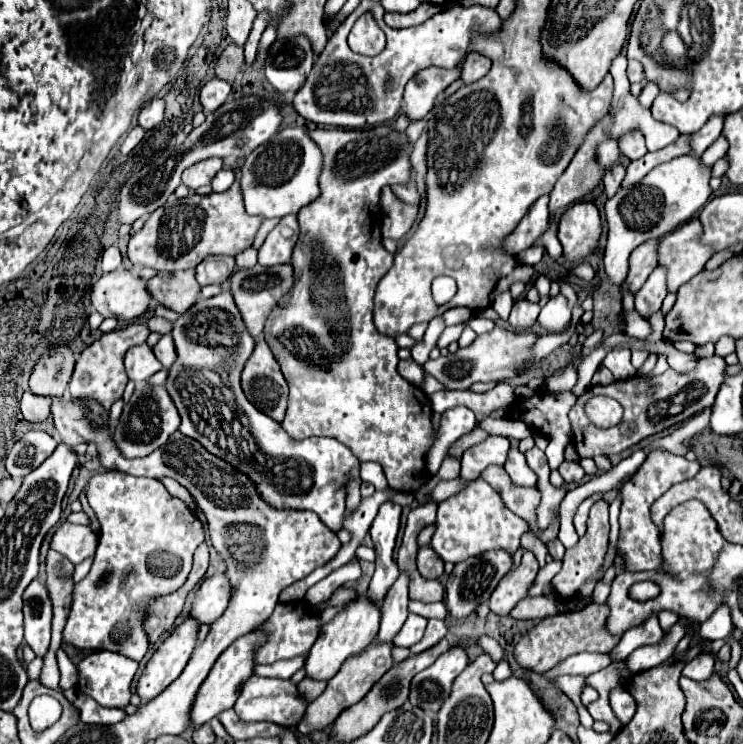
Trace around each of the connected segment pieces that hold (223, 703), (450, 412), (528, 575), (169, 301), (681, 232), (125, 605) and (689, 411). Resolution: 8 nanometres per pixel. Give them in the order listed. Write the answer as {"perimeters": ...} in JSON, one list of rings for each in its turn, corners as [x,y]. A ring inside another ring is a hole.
{"perimeters":[[[[251,631],[247,633],[245,637],[237,639],[217,661],[215,665],[211,667],[207,679],[201,683],[197,695],[195,695],[195,701],[191,705],[191,713],[189,713],[189,721],[191,721],[191,727],[201,727],[205,725],[207,721],[211,721],[213,717],[217,717],[221,711],[225,709],[231,709],[235,705],[235,699],[239,695],[239,687],[253,675],[253,653],[255,653],[255,647],[263,643],[263,631]]],[[[463,405],[447,409],[441,415],[439,435],[437,435],[433,447],[430,448],[426,455],[426,467],[430,475],[435,475],[439,471],[439,467],[441,467],[445,455],[449,451],[449,447],[459,437],[463,437],[465,433],[469,433],[473,427],[475,427],[475,415],[473,415],[471,409],[467,409]]],[[[531,551],[523,553],[523,559],[515,571],[509,571],[497,585],[491,595],[491,611],[495,615],[509,615],[515,603],[527,597],[527,591],[533,583],[533,573],[537,573],[539,565]]],[[[195,269],[175,271],[175,273],[159,273],[151,281],[147,281],[147,289],[151,291],[153,299],[163,303],[165,307],[185,313],[197,299],[201,285],[195,279]]],[[[693,217],[689,223],[677,227],[661,239],[659,263],[667,267],[667,287],[677,291],[683,283],[703,271],[705,263],[711,259],[711,245],[701,243],[701,221]]],[[[103,471],[93,475],[87,485],[87,499],[101,525],[99,545],[91,571],[87,573],[85,579],[81,579],[75,585],[71,613],[63,629],[63,643],[85,651],[97,649],[115,651],[129,659],[141,661],[149,649],[147,631],[143,627],[147,603],[155,597],[175,593],[185,583],[191,571],[193,553],[205,541],[203,523],[191,515],[191,511],[181,499],[171,497],[161,481],[123,475],[121,471]],[[105,573],[109,573],[109,579],[101,587],[97,587],[97,583],[103,579]]],[[[713,355],[707,359],[699,359],[697,369],[689,375],[679,375],[673,369],[667,369],[663,375],[655,375],[655,377],[647,377],[647,379],[645,377],[631,377],[631,379],[623,379],[623,381],[613,381],[609,385],[593,385],[589,391],[585,391],[577,399],[577,403],[569,411],[573,445],[579,453],[579,457],[595,457],[595,455],[609,457],[609,455],[621,453],[627,447],[639,443],[641,439],[651,437],[655,433],[661,433],[663,429],[667,429],[671,425],[683,423],[685,419],[697,415],[705,407],[711,407],[723,379],[725,379],[725,361],[723,361],[723,357]],[[651,385],[659,385],[659,391],[653,395],[647,393],[647,389]],[[593,395],[607,395],[607,397],[613,397],[621,403],[623,419],[619,425],[615,425],[611,429],[599,429],[587,419],[583,405]]]]}

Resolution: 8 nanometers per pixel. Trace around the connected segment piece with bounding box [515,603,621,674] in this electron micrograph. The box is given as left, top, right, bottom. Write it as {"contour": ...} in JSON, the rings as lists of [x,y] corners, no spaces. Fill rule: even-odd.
{"contour":[[[591,603],[575,613],[559,613],[555,617],[541,619],[531,631],[527,631],[515,645],[515,659],[523,669],[543,674],[543,671],[555,667],[567,657],[567,651],[597,651],[611,653],[621,637],[615,637],[607,631],[607,603]]]}

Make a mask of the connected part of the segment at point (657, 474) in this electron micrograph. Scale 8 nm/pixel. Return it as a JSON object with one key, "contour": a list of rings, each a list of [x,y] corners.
{"contour":[[[651,449],[641,469],[619,489],[621,495],[621,513],[619,513],[619,551],[625,555],[627,571],[661,571],[663,555],[661,555],[661,535],[655,523],[651,523],[649,507],[655,499],[659,499],[671,485],[693,479],[699,471],[699,461],[687,461],[685,457],[673,455],[665,449]]]}

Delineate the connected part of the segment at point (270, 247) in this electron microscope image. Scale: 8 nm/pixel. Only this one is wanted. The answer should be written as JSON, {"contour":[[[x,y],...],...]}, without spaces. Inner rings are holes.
{"contour":[[[287,215],[281,223],[267,235],[265,243],[259,249],[259,263],[261,265],[279,265],[291,259],[293,247],[299,239],[299,225],[295,215]]]}

